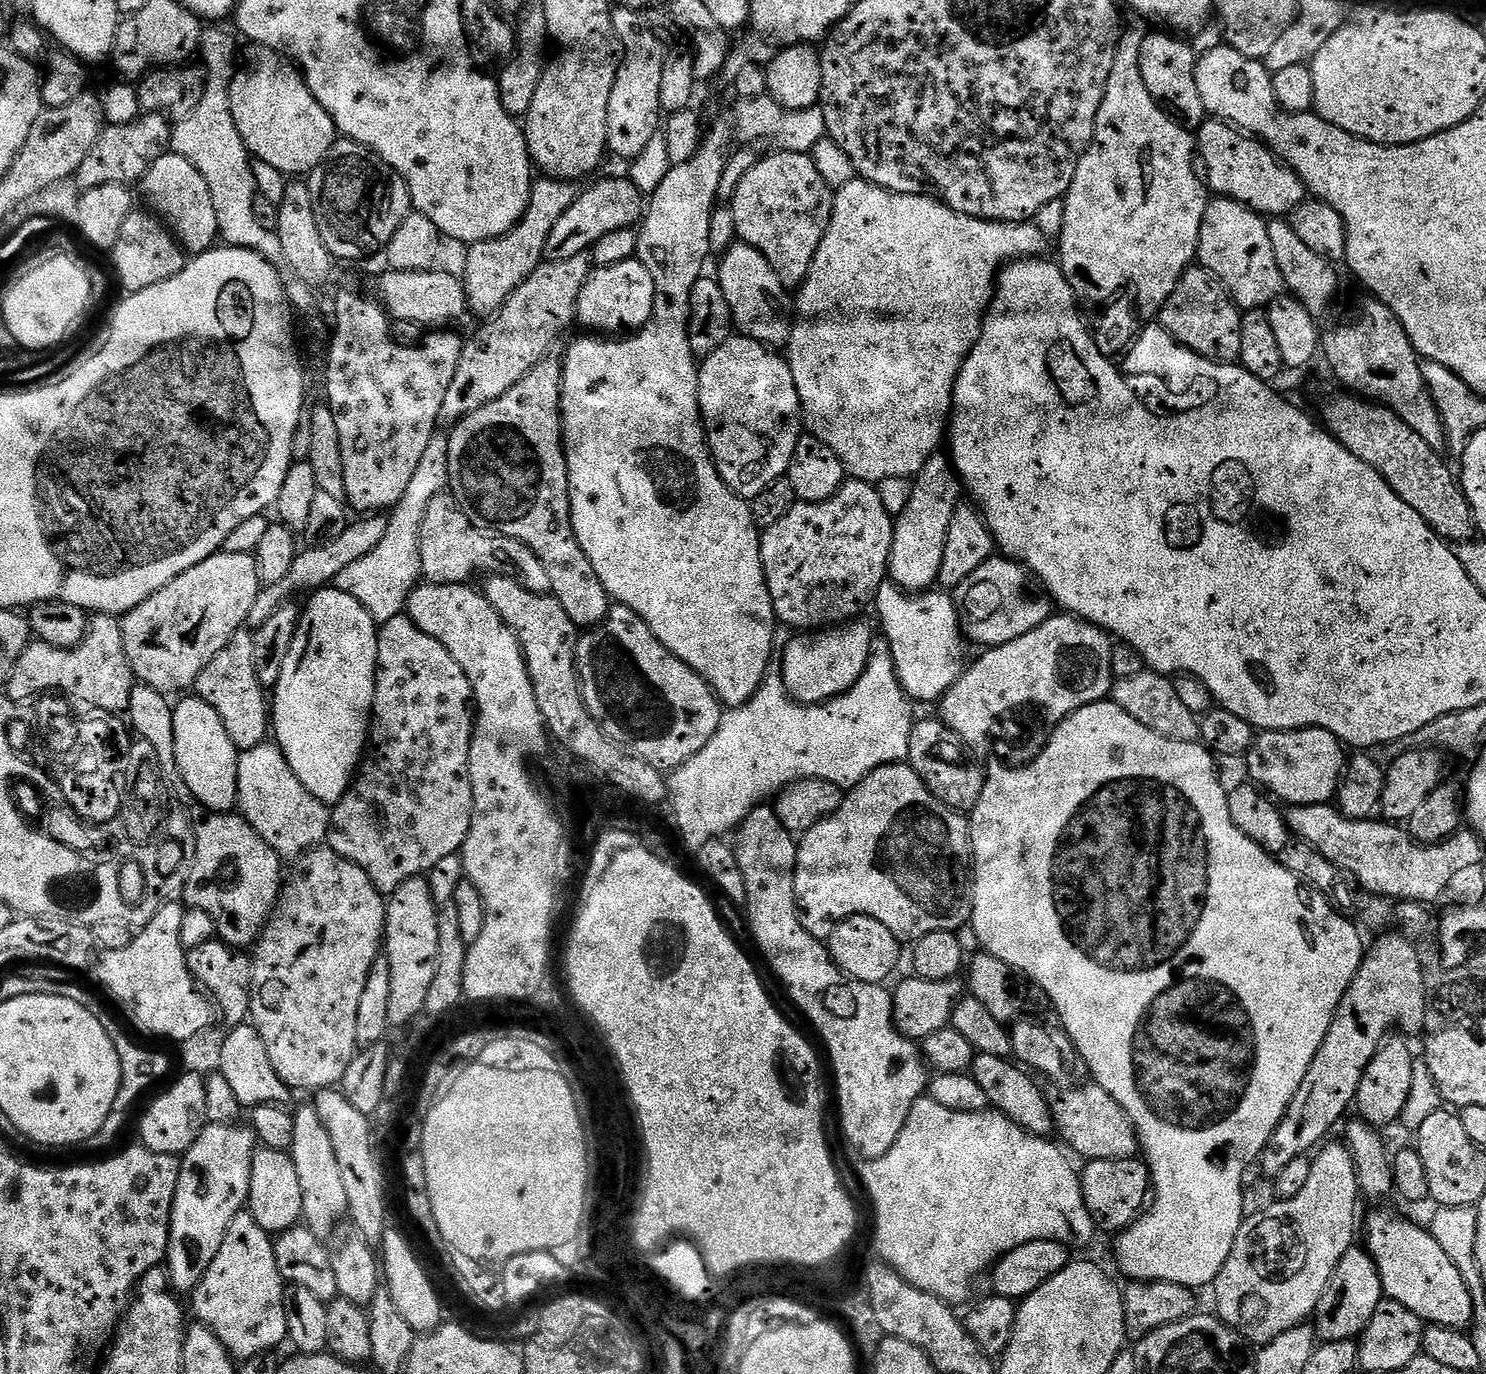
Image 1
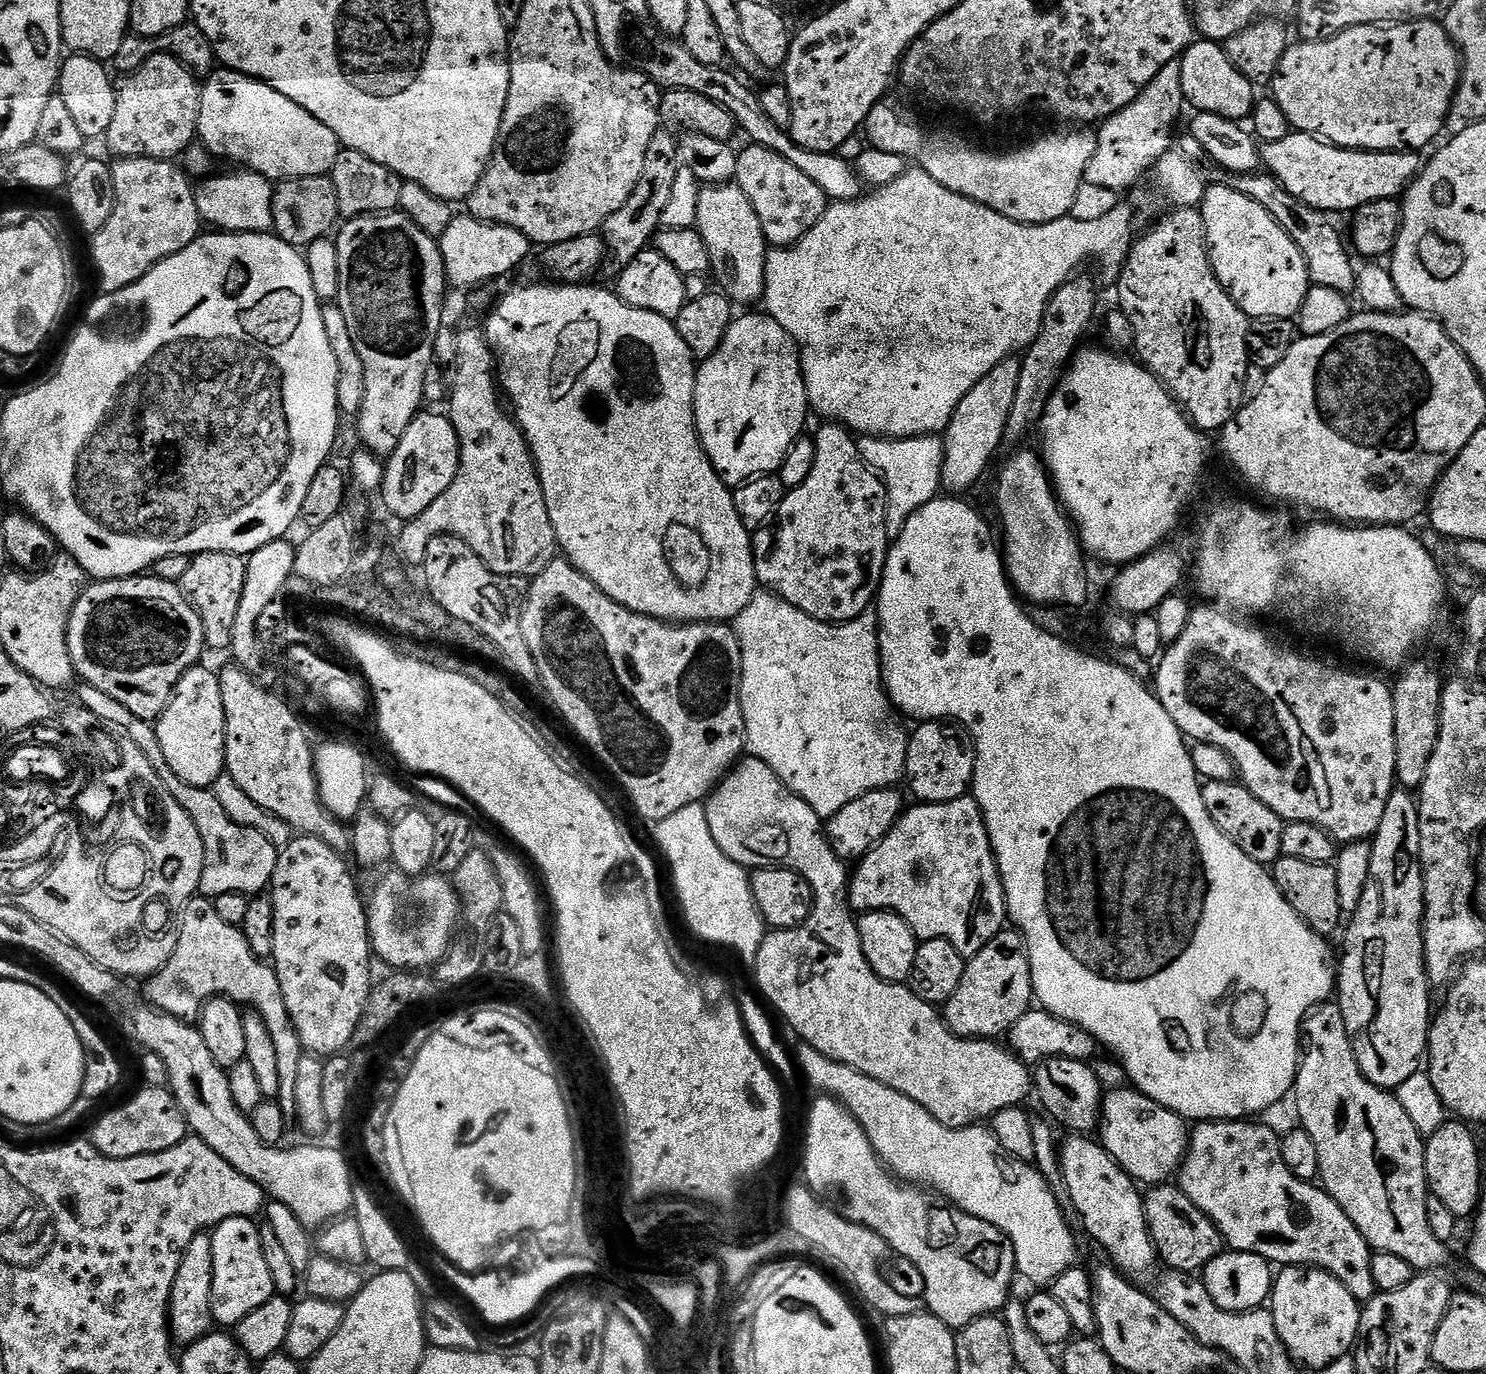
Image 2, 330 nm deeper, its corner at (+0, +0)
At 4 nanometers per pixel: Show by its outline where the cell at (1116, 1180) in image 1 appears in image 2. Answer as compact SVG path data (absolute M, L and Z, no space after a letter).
M1175 1183L1158 1184L1143 1193L1144 1213L1148 1223L1148 1233L1152 1235L1152 1245L1156 1247L1157 1257L1164 1260L1173 1272L1199 1273L1209 1262L1225 1251L1224 1239L1214 1226L1212 1219L1190 1198L1186 1198L1183 1188Z

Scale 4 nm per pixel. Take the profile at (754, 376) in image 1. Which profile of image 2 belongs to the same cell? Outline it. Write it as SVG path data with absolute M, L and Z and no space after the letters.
M767 314L737 315L718 350L697 367L694 390L696 433L722 482L739 486L753 476L779 473L792 443L805 431L804 415L809 412L808 391L804 385L804 372L800 369L800 350L790 334L786 334L783 326Z

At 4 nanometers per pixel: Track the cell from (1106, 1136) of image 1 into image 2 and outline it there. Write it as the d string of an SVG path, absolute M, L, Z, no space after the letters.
M1244 1118L1239 1120L1217 1120L1215 1122L1197 1123L1191 1129L1188 1138L1188 1150L1184 1153L1184 1163L1180 1165L1178 1173L1178 1184L1179 1187L1183 1188L1186 1198L1190 1198L1190 1202L1194 1202L1194 1206L1198 1206L1198 1210L1202 1210L1202 1214L1206 1214L1212 1219L1214 1226L1220 1232L1220 1237L1224 1239L1225 1245L1231 1251L1258 1254L1276 1266L1311 1266L1313 1268L1321 1268L1322 1271L1329 1272L1334 1278L1338 1278L1344 1283L1346 1290L1350 1290L1350 1294L1354 1294L1356 1300L1361 1302L1371 1300L1377 1293L1374 1274L1370 1271L1373 1249L1366 1242L1366 1238L1362 1238L1358 1226L1354 1226L1354 1222L1350 1222L1350 1218L1346 1218L1346 1210L1342 1210L1342 1206L1338 1206L1338 1202L1334 1202L1332 1195L1324 1191L1323 1187L1307 1180L1299 1180L1294 1178L1294 1174L1290 1174L1290 1169L1286 1167L1286 1162L1282 1162L1282 1150L1280 1149L1281 1133L1279 1131L1275 1132L1274 1129L1267 1128L1264 1124L1252 1123L1256 1122L1249 1122Z

